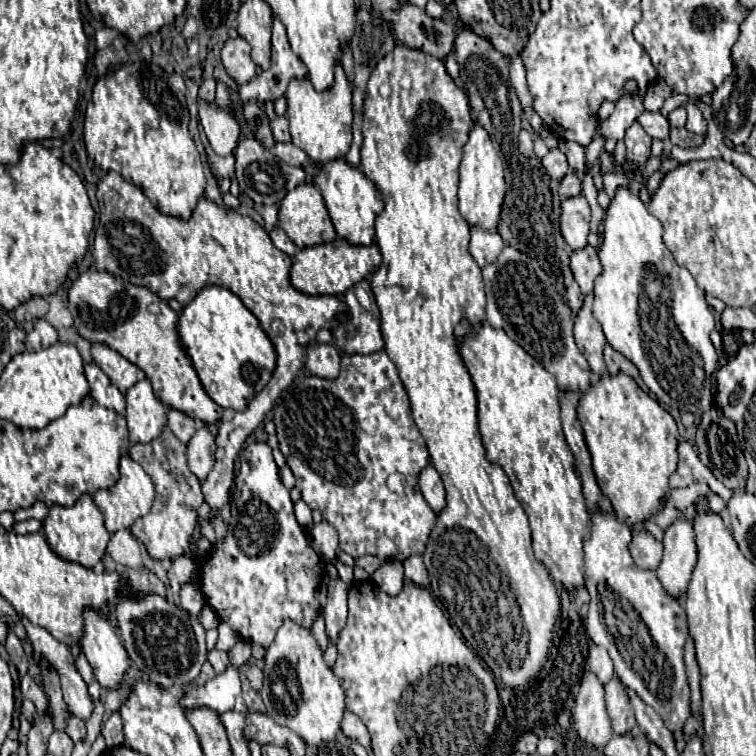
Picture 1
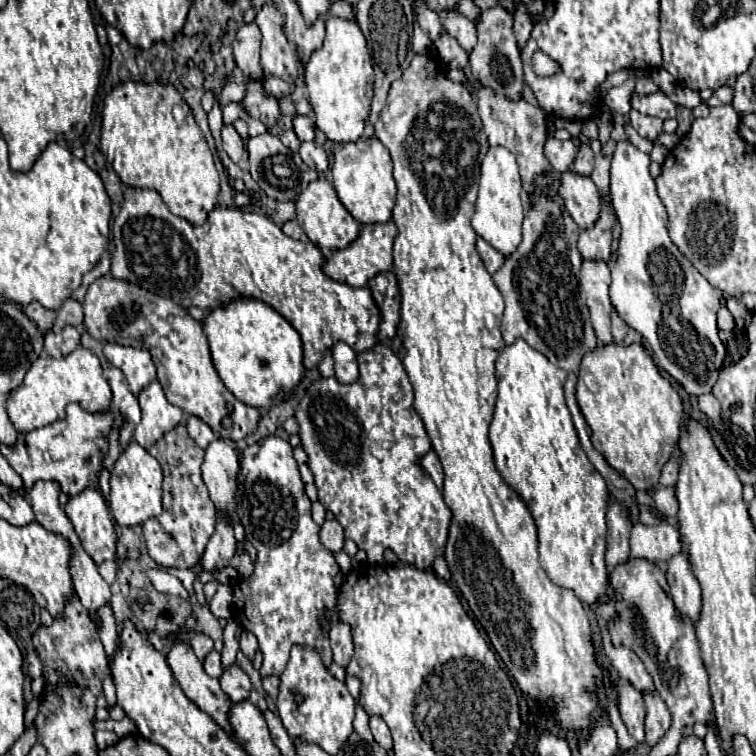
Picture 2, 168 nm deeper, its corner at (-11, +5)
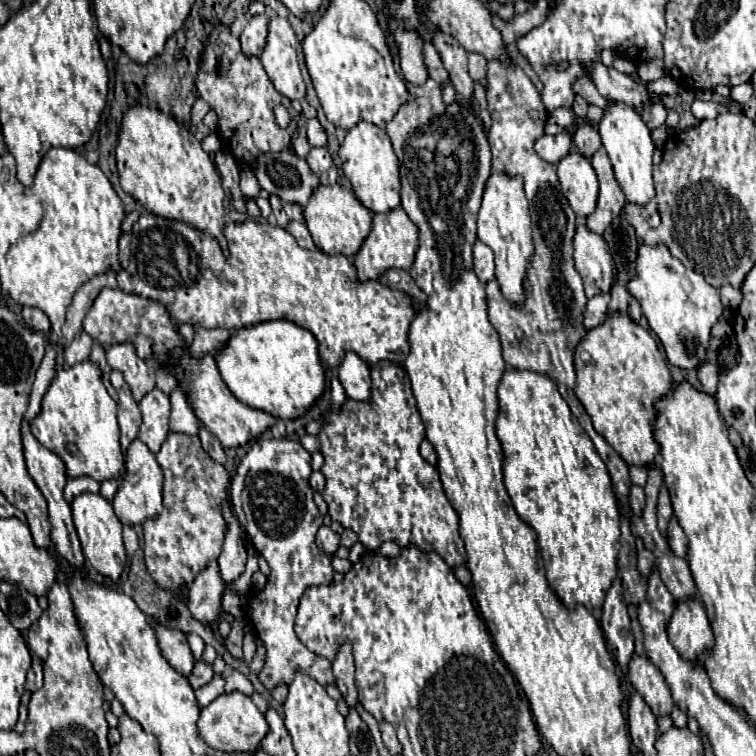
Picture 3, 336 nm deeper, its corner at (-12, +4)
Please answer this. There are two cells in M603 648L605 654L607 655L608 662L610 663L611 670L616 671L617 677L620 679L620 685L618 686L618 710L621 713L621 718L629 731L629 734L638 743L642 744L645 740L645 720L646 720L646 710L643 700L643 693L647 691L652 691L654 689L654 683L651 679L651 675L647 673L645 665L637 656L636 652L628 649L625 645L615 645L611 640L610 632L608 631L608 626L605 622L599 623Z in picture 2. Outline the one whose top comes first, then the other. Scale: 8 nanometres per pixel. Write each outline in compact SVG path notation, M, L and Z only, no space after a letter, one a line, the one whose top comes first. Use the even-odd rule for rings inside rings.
M601 622L599 625L601 636L603 637L603 648L607 655L606 658L608 658L608 662L610 663L611 670L616 671L616 675L620 680L630 682L641 693L652 691L654 689L654 683L651 675L647 673L645 665L643 665L636 652L628 649L628 646L613 644L606 623Z
M620 680L618 686L618 710L629 734L638 743L645 740L646 710L643 693L636 690L630 682Z

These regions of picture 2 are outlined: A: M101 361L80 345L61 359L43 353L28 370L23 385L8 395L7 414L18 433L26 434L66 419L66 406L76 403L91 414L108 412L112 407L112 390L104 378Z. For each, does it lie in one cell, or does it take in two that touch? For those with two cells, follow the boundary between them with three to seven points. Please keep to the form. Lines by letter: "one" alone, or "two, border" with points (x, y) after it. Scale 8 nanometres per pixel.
A: one

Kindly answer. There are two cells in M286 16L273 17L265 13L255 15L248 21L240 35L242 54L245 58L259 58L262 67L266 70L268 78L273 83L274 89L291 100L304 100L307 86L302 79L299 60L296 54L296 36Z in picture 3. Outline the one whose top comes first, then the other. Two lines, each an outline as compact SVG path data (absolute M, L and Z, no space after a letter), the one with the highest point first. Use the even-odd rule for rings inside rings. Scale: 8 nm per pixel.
M255 15L248 21L240 35L242 54L245 58L260 58L266 45L270 15Z
M270 15L268 36L259 61L274 89L291 100L304 100L307 86L296 54L296 36L286 16Z

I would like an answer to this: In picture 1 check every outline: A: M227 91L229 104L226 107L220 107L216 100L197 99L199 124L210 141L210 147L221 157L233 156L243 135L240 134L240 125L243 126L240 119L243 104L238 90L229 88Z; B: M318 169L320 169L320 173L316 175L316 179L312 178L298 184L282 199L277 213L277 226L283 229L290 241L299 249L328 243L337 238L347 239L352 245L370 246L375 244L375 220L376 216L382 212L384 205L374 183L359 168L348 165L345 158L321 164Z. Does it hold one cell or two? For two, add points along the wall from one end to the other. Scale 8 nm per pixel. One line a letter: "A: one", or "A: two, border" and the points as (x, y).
A: one
B: two, border (311, 180), (323, 199), (325, 209), (337, 237)

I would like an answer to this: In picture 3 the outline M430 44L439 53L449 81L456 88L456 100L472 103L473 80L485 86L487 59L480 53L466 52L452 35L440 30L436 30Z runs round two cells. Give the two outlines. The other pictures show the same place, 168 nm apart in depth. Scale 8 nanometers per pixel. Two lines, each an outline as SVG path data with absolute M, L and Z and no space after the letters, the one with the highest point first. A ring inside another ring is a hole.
M436 30L431 43L448 71L449 81L456 88L456 100L472 103L473 77L469 75L467 52L460 43L448 33Z
M467 52L467 62L469 75L473 80L480 81L485 86L485 71L487 68L487 59L480 53Z

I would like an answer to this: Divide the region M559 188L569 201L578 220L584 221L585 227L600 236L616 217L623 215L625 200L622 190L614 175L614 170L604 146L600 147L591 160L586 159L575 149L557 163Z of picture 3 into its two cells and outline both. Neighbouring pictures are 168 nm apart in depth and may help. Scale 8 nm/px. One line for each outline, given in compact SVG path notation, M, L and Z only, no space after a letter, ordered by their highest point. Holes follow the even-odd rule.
M604 146L591 157L593 171L599 182L596 210L586 217L585 227L600 236L616 217L623 215L625 200L614 175L614 170Z
M575 149L557 163L559 188L578 220L585 221L596 210L599 182L591 160Z

